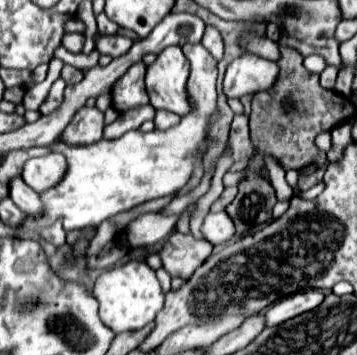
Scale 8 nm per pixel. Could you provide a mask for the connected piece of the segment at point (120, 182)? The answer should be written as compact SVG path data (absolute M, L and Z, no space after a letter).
M185 44L183 54L191 64L191 76L187 82L189 96L193 100L193 112L183 116L177 128L169 128L167 132L153 130L153 132L127 132L115 140L97 140L93 144L83 146L69 146L63 142L53 142L49 148L67 156L67 172L49 190L39 194L43 202L43 214L39 218L25 216L19 232L37 232L55 224L57 220L63 222L63 228L87 228L99 226L103 220L113 218L115 214L127 212L147 200L167 196L171 192L181 190L193 174L193 166L197 160L197 148L205 140L205 126L209 114L217 104L217 60L205 52L203 44Z

